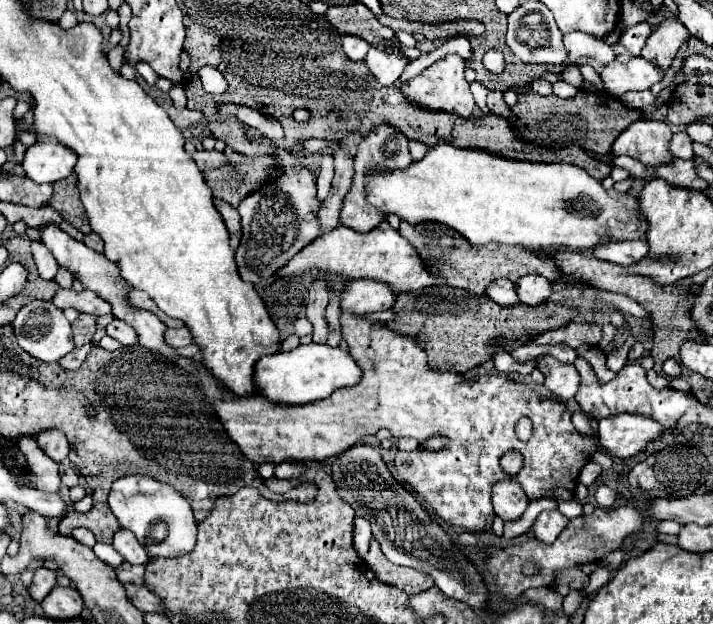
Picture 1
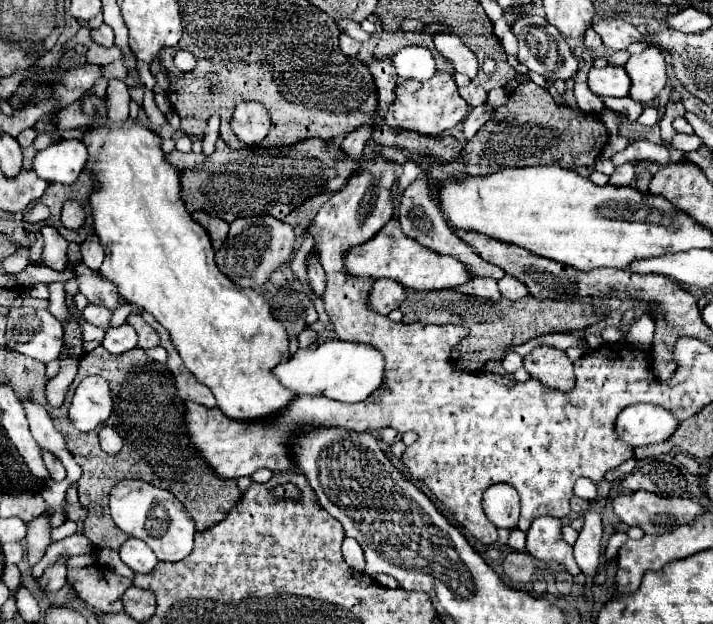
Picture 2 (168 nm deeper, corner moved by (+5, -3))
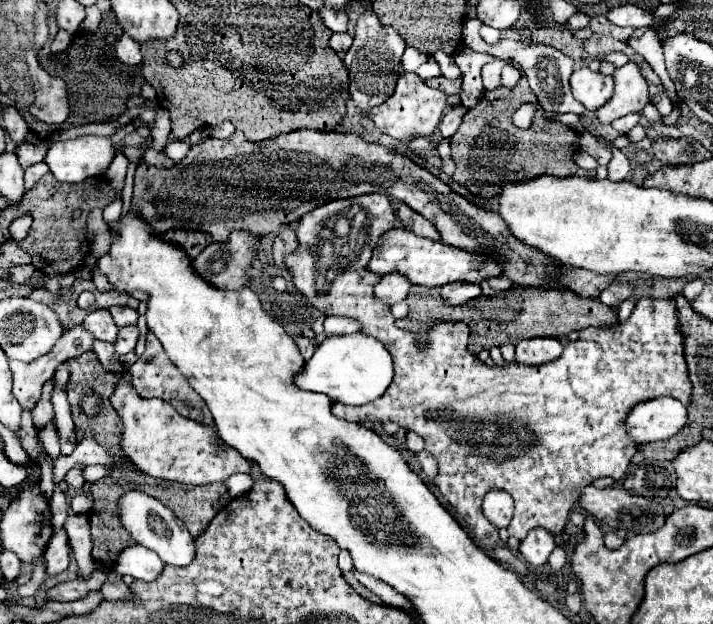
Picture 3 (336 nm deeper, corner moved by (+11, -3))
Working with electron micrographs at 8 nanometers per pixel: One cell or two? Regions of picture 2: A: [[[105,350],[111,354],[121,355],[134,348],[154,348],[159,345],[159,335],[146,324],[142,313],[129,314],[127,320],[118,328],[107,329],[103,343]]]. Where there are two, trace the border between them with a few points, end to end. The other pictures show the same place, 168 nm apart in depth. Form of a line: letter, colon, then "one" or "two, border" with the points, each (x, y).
A: two, border (125, 323), (128, 323), (136, 333), (138, 346)

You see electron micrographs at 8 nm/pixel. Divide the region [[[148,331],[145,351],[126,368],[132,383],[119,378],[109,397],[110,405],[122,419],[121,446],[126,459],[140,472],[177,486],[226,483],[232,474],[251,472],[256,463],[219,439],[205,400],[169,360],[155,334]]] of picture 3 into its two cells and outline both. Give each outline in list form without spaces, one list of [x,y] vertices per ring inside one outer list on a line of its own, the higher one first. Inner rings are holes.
[[[151,330],[148,331],[145,351],[133,365],[126,368],[127,373],[130,374],[132,378],[131,385],[135,387],[139,397],[143,399],[159,398],[160,400],[165,400],[165,402],[172,404],[173,408],[176,408],[177,412],[180,412],[185,418],[191,418],[191,420],[203,424],[214,425],[214,420],[205,400],[202,400],[196,390],[191,388],[185,376],[183,376],[177,366],[174,366],[173,362],[169,360],[163,350],[161,342],[155,337],[155,334],[153,334]]]
[[[122,378],[117,381],[109,402],[122,419],[121,446],[126,459],[152,478],[174,482],[177,486],[226,483],[232,474],[249,473],[256,464],[219,439],[214,425],[185,418],[165,400],[140,398],[135,387]]]

